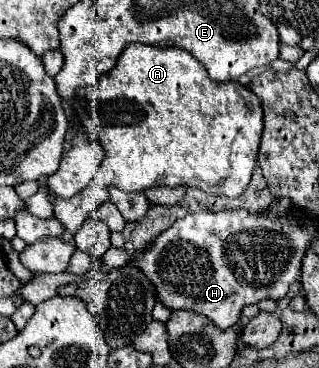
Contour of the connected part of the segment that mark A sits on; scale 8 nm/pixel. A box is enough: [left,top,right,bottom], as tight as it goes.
[48,44,263,246]

